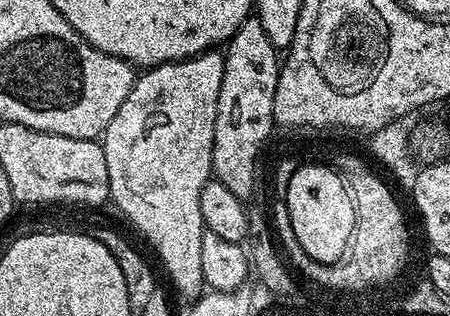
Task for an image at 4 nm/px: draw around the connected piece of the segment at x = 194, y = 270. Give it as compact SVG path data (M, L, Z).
M219 49L145 69L102 135L111 205L116 205L132 221L133 228L156 249L169 280L182 293L191 296L199 295L204 286L202 236L206 231L200 197L205 184L213 177L214 120L223 71L224 56Z

